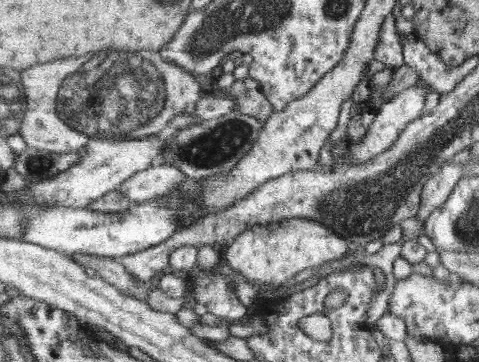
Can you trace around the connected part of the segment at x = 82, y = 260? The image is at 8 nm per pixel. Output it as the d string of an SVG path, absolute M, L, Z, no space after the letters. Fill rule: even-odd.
M79 253L74 259L79 264L93 269L95 274L102 276L107 282L132 297L145 299L156 288L151 288L151 282L141 282L135 276L131 276L131 272L126 270L116 257Z

